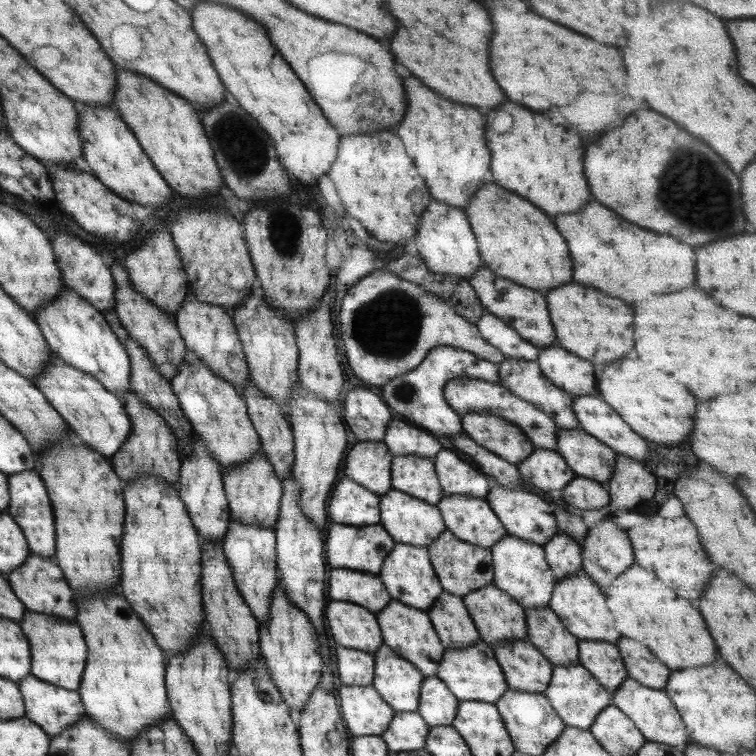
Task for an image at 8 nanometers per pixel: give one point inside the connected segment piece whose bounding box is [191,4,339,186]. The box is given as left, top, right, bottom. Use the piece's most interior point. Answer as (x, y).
(253, 73)

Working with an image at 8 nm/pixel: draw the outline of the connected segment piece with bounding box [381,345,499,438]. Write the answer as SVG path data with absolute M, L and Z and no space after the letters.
M437 345L429 350L425 358L409 372L390 380L385 386L381 386L381 398L385 404L403 416L406 422L422 428L434 436L455 436L462 433L460 415L445 402L443 387L450 380L464 376L498 384L498 364L488 360L481 360L473 353Z

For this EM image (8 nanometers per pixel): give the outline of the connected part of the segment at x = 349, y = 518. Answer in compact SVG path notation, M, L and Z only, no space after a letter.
M343 477L329 494L326 516L332 523L345 526L379 524L379 497Z

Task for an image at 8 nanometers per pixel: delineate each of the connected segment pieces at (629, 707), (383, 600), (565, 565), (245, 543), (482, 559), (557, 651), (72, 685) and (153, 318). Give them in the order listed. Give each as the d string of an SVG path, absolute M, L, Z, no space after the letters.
M626 678L612 695L611 704L623 712L646 741L666 744L682 752L688 745L683 721L679 720L679 713L663 690L653 690Z
M347 568L330 570L327 594L331 601L357 604L369 612L379 612L391 600L378 576L367 576Z
M557 532L542 548L555 581L582 570L582 548L568 534Z
M229 518L228 529L222 543L222 552L231 571L234 585L244 603L249 607L255 621L259 624L269 621L272 592L278 582L274 531L270 528L235 523Z
M447 529L426 549L432 569L443 591L462 598L469 592L492 584L492 557L489 549L463 543L461 540L457 540L457 537L453 536Z
M548 606L525 608L526 640L528 640L552 666L577 666L578 639L565 630L557 615Z
M25 610L19 626L29 643L30 675L51 686L77 691L87 654L85 639L79 625Z
M113 263L109 268L114 285L116 286L114 292L116 305L113 310L121 326L129 335L129 338L132 338L144 350L147 358L155 367L157 374L160 374L161 378L170 382L178 371L178 366L182 363L182 358L186 351L184 342L181 340L176 329L175 314L158 310L148 300L137 294L132 289L132 285L129 284L129 276L125 273L121 263Z

